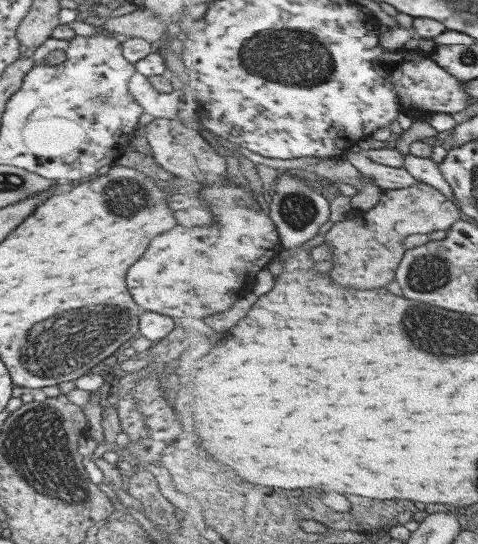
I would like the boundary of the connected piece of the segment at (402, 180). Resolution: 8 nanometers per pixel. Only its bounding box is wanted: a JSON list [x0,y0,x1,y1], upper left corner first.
[347,151,420,190]

